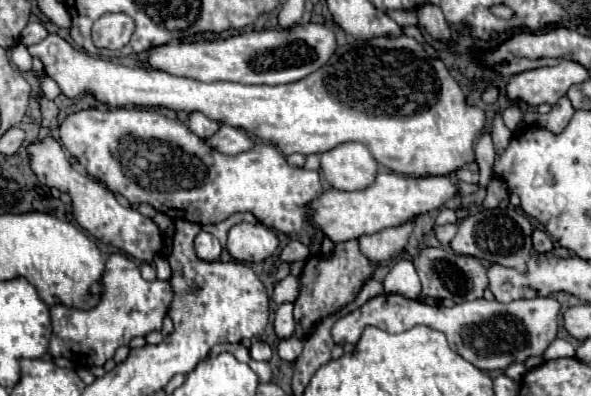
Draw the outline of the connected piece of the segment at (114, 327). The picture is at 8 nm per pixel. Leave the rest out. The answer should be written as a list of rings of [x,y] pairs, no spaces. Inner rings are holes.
[[[111,253],[105,261],[105,273],[101,275],[99,283],[101,297],[95,307],[51,307],[51,357],[65,357],[79,367],[103,367],[103,363],[113,357],[117,347],[129,345],[133,337],[145,337],[151,331],[161,329],[169,303],[173,299],[173,287],[169,281],[145,281],[135,261],[131,261],[123,253]]]

